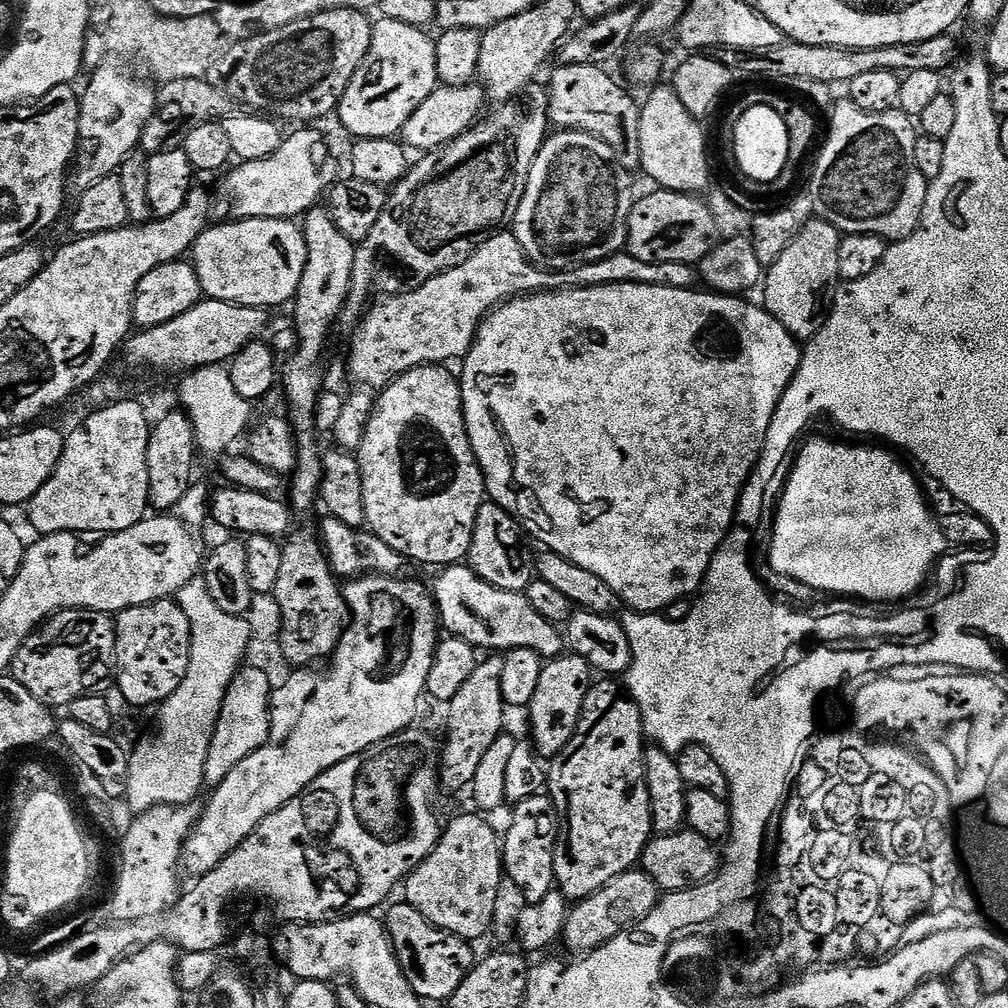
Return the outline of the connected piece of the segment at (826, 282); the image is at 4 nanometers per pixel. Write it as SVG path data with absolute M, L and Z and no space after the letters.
M812 218L808 225L801 227L797 231L796 237L792 239L792 244L784 251L782 258L774 262L772 267L767 269L766 275L762 280L764 288L764 300L762 307L768 311L795 340L807 342L816 335L822 323L822 312L820 316L820 295L833 287L832 280L838 277L838 246L842 239L842 234L834 226L830 226L825 220Z

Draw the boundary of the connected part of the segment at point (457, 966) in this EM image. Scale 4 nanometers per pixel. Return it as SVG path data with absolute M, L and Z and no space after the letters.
M401 902L394 905L386 915L386 927L406 978L420 995L421 1001L448 1001L474 967L473 945L460 936L443 932L434 926L412 904Z

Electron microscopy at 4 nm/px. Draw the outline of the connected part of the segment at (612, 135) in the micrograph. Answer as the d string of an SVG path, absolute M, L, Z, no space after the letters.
M565 64L552 72L552 77L546 81L548 89L548 123L556 130L583 130L597 141L605 140L610 147L616 148L620 155L618 164L625 173L637 171L640 168L640 108L635 104L599 64Z

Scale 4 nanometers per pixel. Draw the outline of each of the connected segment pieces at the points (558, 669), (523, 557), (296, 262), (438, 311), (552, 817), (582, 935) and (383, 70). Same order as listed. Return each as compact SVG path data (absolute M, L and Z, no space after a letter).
M561 654L551 657L541 667L538 690L534 690L534 698L526 709L526 715L532 719L530 740L541 757L557 756L562 750L562 746L566 746L566 742L570 742L576 729L576 723L580 721L582 706L586 702L586 694L593 683L593 668L581 656L575 654Z
M486 502L478 510L478 518L474 522L474 534L470 542L467 565L490 586L498 586L498 590L527 593L528 585L534 579L534 560L528 557L528 548L524 545L525 533L517 520L502 506Z
M236 218L233 224L209 226L190 249L190 263L196 269L201 293L207 299L236 304L239 308L262 308L273 310L279 304L295 301L296 291L306 270L308 252L302 246L302 228L291 220Z
M515 231L498 232L482 242L482 246L475 248L470 258L462 262L462 266L456 266L440 276L423 281L413 287L416 288L413 292L392 296L385 304L378 305L372 313L369 311L359 321L360 329L352 340L352 349L348 352L348 372L356 379L357 385L384 386L412 368L423 368L426 364L444 366L449 363L447 360L459 361L471 350L472 343L476 340L476 331L484 317L513 298L547 289L548 276L547 271L537 270L526 259Z
M537 794L526 798L511 809L512 821L508 824L508 833L502 836L504 853L504 876L512 879L512 884L524 895L523 903L531 906L542 902L546 894L554 891L554 850L558 831L558 813L552 804L552 797Z
M633 870L610 878L604 888L599 888L593 896L579 901L571 909L562 935L563 943L568 943L576 954L587 954L599 948L608 940L613 940L618 933L627 932L654 911L661 903L660 887L642 870Z
M380 18L380 21L372 24L370 50L360 64L359 70L354 74L350 86L345 90L338 109L340 124L352 135L352 138L387 140L395 137L406 126L410 114L414 114L414 110L418 110L418 106L422 106L422 102L426 102L428 95L438 87L436 46L431 39L428 41L428 36L424 32L427 31L387 18Z

